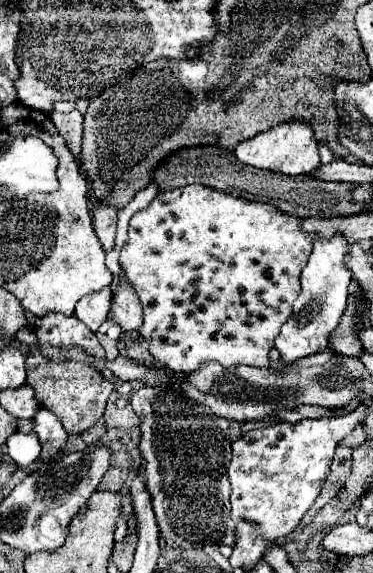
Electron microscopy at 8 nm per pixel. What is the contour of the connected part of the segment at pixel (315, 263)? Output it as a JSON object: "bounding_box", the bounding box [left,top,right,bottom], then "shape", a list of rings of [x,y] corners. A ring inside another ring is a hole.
{"bounding_box":[274,235,352,365],"shape":[[[334,235],[332,239],[316,239],[308,263],[300,275],[302,291],[294,301],[290,319],[282,325],[282,331],[274,341],[274,347],[280,351],[280,361],[284,365],[294,365],[298,359],[320,353],[328,347],[328,337],[340,323],[352,283],[352,275],[348,275],[348,269],[344,267],[346,245],[348,239],[340,239],[340,235]]]}

